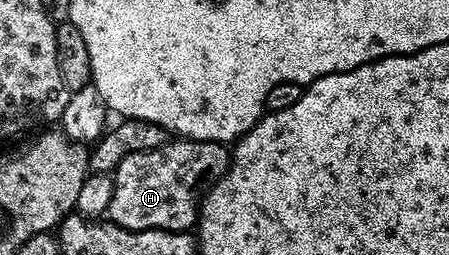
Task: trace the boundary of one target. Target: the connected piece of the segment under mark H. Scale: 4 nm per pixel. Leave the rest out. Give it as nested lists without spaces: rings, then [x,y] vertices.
[[[182,137],[174,141],[168,141],[162,147],[153,148],[152,151],[129,153],[129,157],[125,157],[125,161],[121,161],[121,165],[115,168],[115,188],[112,189],[111,200],[107,203],[106,218],[110,222],[130,231],[190,232],[196,226],[200,216],[199,205],[207,188],[227,171],[231,165],[231,157],[228,148],[221,143]]]

